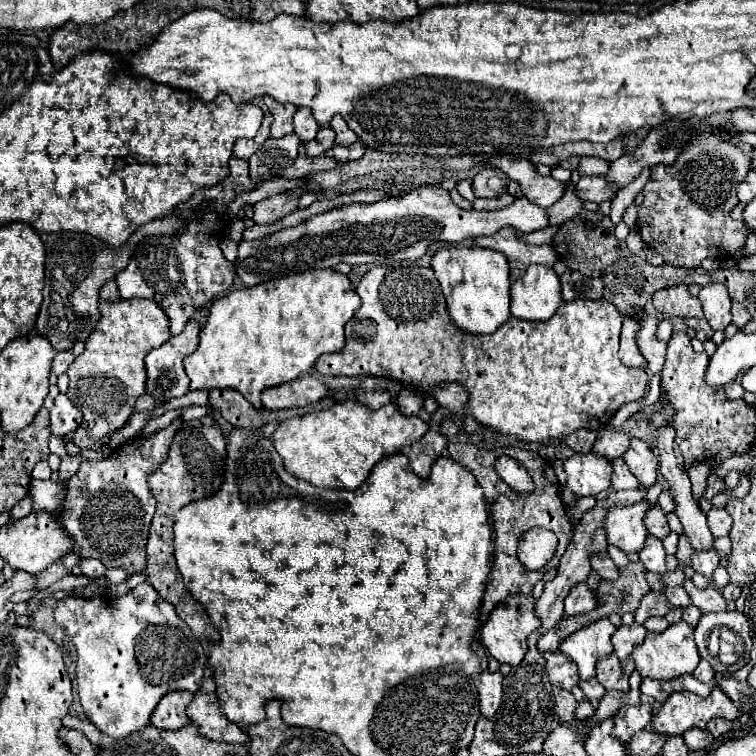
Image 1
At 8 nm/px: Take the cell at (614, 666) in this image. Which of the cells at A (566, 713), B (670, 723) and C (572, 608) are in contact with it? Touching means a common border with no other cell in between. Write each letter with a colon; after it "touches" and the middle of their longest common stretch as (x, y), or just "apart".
A: apart
B: apart
C: apart

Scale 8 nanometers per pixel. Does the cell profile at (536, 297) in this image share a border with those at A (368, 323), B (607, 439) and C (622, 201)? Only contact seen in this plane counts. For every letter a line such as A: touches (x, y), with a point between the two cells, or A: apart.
A: touches (538, 320)
B: apart
C: apart

